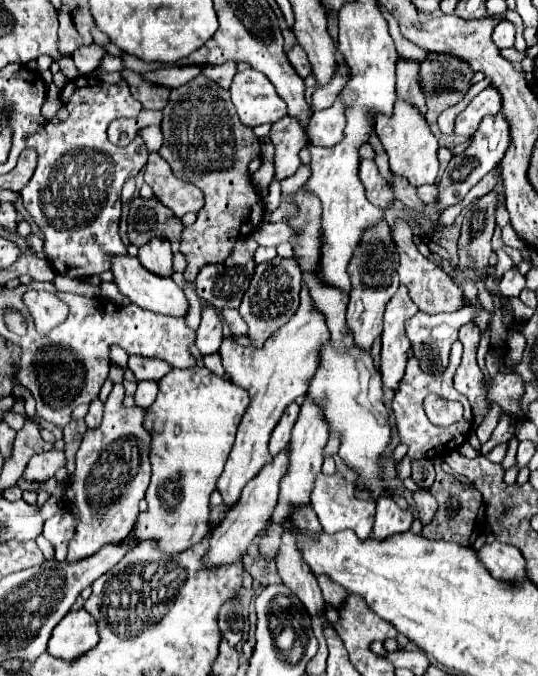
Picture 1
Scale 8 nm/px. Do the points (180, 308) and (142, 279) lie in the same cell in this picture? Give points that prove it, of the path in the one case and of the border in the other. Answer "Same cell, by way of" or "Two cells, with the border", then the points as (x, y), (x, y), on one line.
Same cell, by way of (160, 297)

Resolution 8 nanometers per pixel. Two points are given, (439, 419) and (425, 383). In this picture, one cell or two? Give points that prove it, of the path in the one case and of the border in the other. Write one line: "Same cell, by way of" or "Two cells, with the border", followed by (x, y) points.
Two cells, with the border (455, 424), (448, 427), (435, 426), (423, 408), (424, 399), (429, 394), (436, 393), (449, 401), (461, 402), (463, 417)

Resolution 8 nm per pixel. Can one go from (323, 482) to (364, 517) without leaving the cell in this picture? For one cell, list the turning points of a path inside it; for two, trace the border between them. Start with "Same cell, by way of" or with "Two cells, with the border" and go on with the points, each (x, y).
Same cell, by way of (344, 500)

